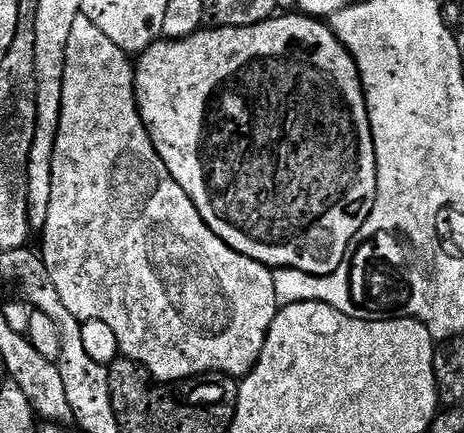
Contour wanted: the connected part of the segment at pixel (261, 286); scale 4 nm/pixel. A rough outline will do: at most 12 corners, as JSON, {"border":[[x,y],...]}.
{"border":[[75,19],[39,256],[158,383],[255,367],[273,270],[207,227]]}

